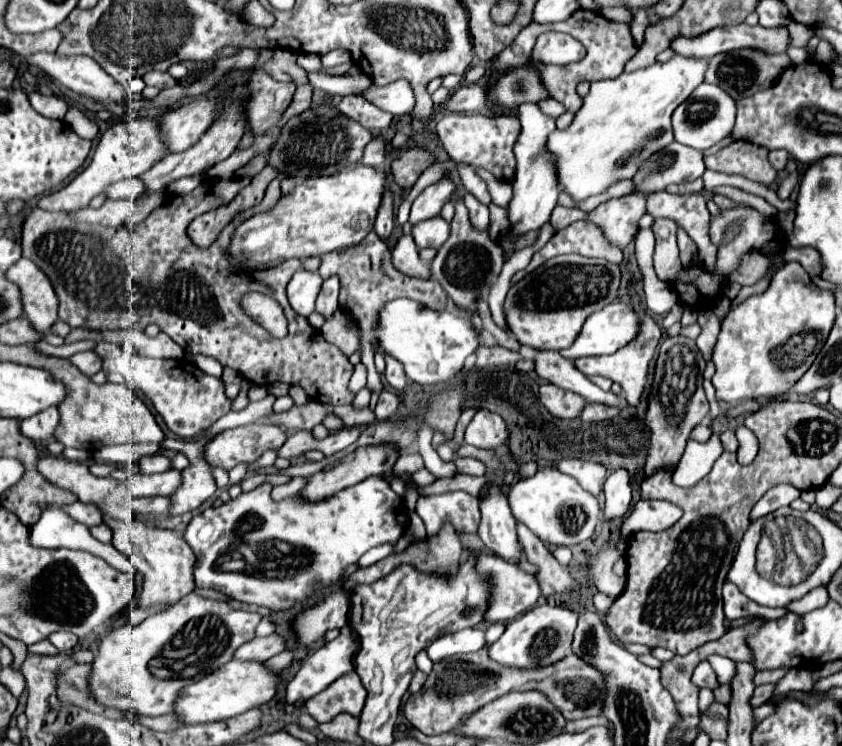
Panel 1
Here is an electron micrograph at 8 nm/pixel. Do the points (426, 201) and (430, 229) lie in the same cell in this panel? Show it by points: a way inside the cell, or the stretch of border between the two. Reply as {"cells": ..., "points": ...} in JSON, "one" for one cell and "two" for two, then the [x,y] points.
{"cells":"two","points":[[412,227],[415,226],[415,224],[418,224],[419,222],[424,222],[425,220],[430,220],[431,218],[436,218],[440,215]]}

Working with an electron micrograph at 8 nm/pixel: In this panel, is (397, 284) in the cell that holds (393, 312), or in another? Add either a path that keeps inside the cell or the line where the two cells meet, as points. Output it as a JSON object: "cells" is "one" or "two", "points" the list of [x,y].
{"cells":"two","points":[[375,335],[379,325],[379,314],[382,312],[383,306],[397,298],[416,300],[425,308],[439,312],[448,307]]}

